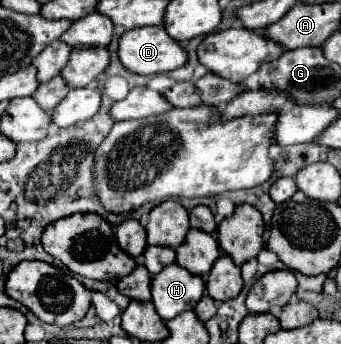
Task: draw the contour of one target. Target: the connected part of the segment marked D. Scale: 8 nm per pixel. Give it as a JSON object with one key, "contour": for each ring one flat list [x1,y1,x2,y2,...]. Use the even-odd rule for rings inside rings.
{"contour":[[163,27,129,29,119,37,117,57,121,65,137,75,169,73,187,61,185,49,173,41]]}

